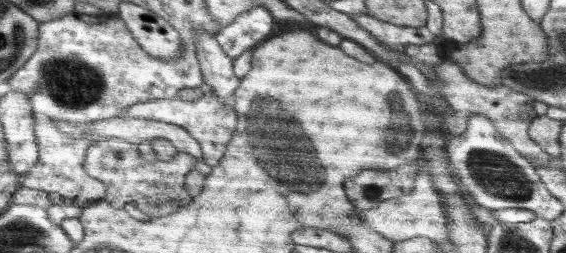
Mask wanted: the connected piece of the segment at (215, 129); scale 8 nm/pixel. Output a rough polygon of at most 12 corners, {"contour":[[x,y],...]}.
{"contour":[[212,91],[140,102],[119,116],[166,122],[199,141],[214,167],[238,121]]}

